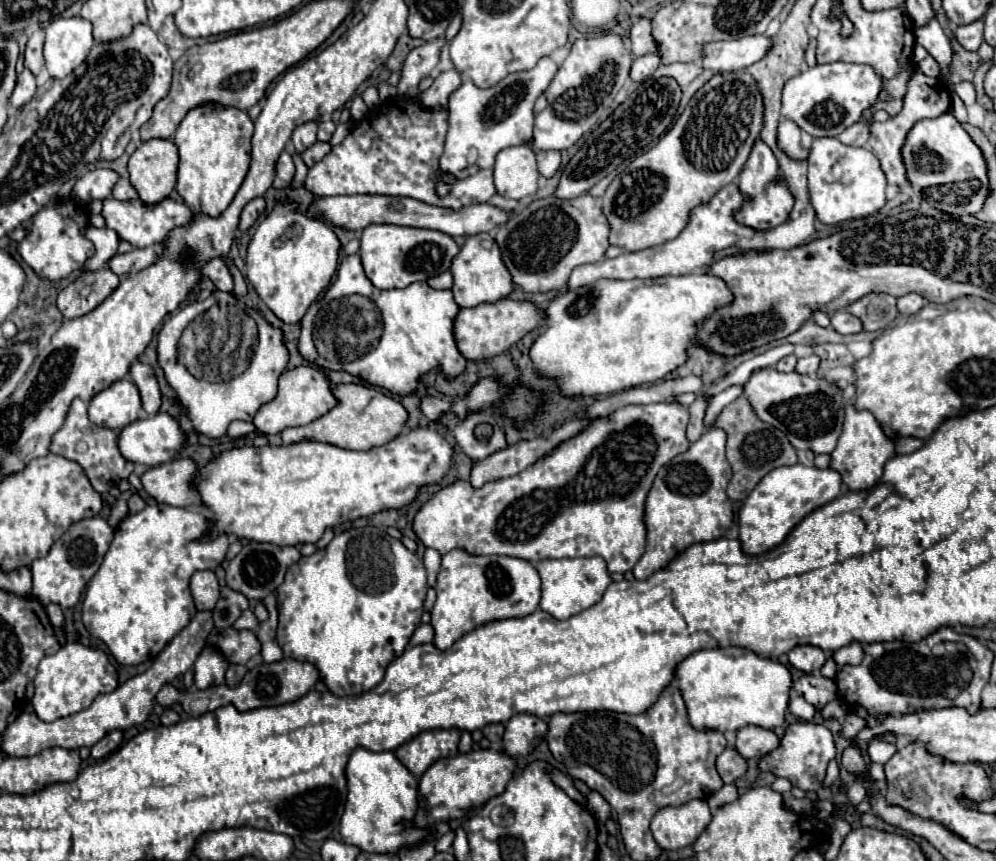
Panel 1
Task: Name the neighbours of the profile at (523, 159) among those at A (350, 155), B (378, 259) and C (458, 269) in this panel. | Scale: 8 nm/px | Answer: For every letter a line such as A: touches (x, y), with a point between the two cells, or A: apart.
A: touches (493, 181)
B: apart
C: apart

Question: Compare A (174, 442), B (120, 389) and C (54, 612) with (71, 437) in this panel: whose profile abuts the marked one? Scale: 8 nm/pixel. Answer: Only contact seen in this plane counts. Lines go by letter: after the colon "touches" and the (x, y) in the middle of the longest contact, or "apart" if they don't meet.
A: touches (121, 454)
B: touches (96, 423)
C: apart

